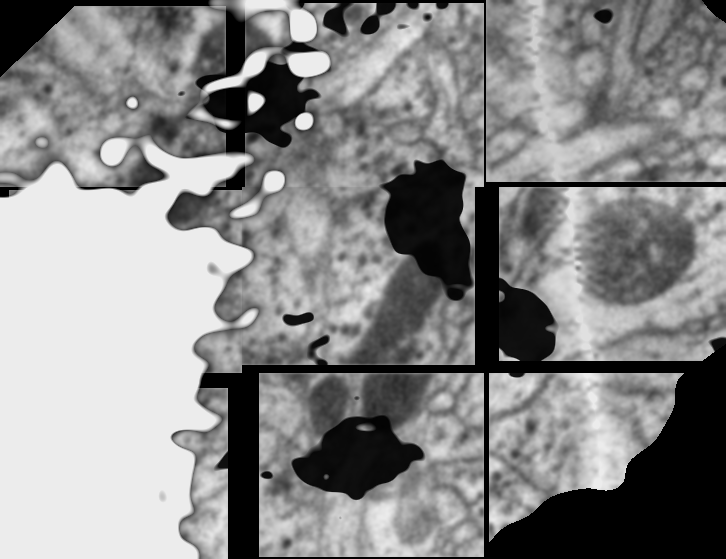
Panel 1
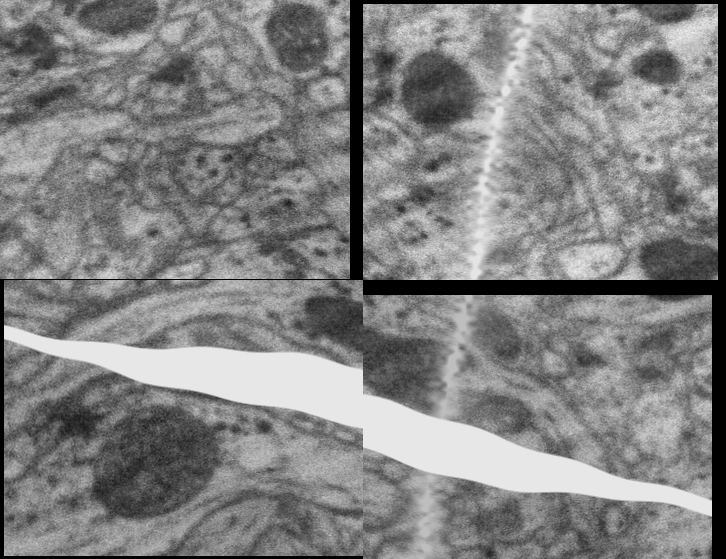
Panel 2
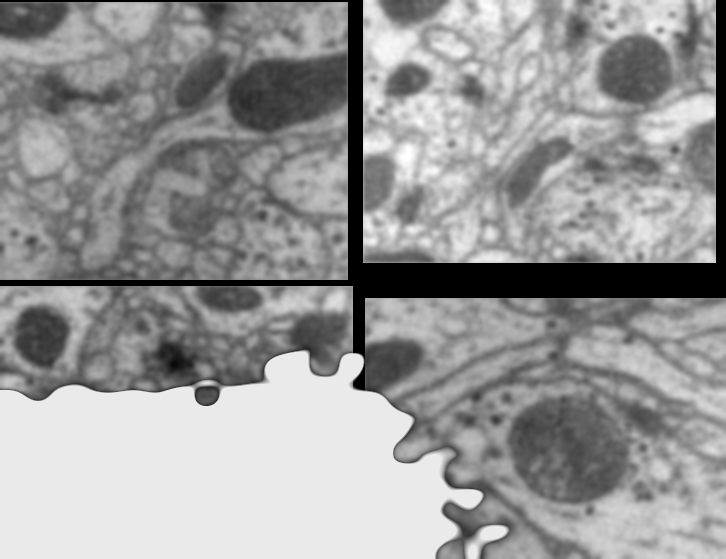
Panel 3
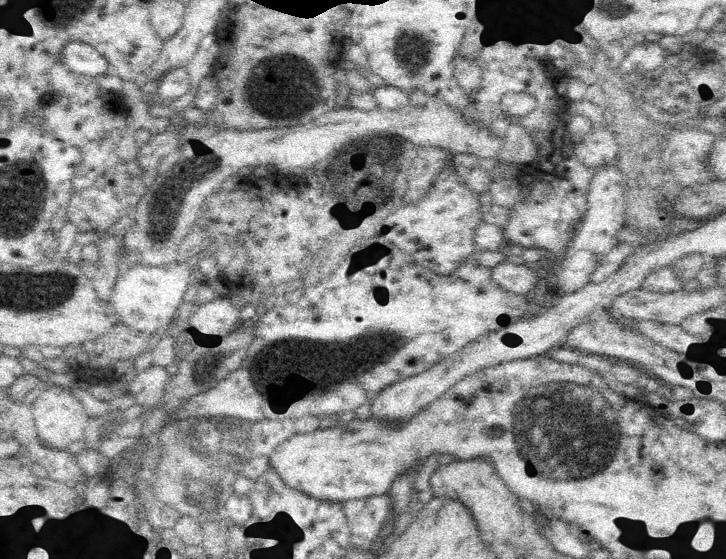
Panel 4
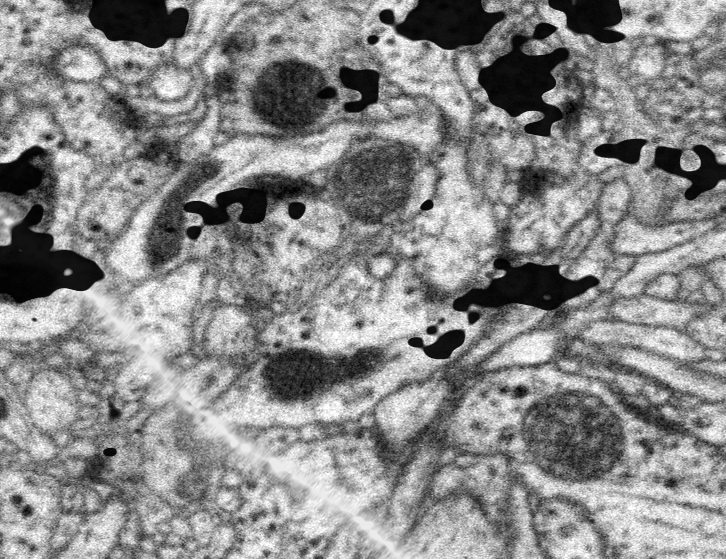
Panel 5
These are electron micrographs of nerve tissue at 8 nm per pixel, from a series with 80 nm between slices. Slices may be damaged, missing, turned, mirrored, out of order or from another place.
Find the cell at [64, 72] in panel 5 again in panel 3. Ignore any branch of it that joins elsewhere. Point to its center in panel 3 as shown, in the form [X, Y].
[452, 46]

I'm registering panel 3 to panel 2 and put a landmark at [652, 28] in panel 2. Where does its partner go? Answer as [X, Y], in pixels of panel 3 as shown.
[423, 38]

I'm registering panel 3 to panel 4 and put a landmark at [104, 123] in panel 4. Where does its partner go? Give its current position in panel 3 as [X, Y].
[457, 106]

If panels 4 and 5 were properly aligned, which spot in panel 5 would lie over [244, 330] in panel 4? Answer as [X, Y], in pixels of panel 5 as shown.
[252, 337]

